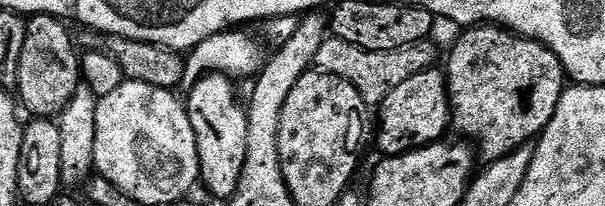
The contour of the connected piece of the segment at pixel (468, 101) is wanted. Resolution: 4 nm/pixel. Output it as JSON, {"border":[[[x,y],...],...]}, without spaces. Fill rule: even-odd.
{"border":[[[475,25],[461,32],[444,66],[446,94],[450,97],[453,130],[458,130],[483,155],[486,163],[495,163],[516,149],[535,140],[552,121],[564,90],[562,63],[536,39],[515,35],[501,25]]]}

